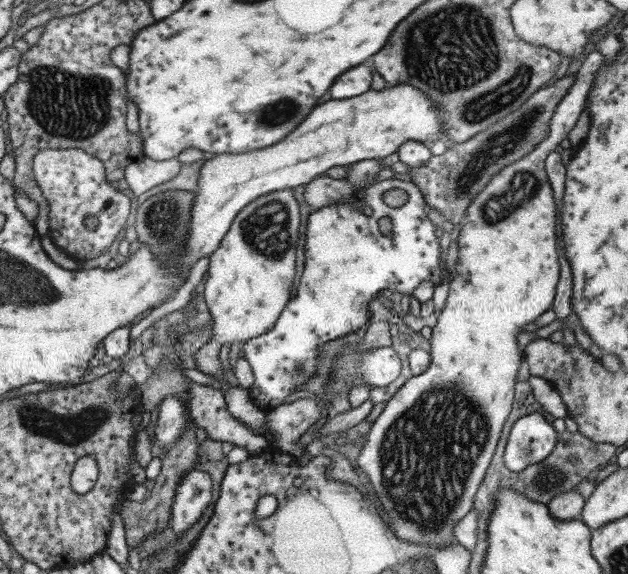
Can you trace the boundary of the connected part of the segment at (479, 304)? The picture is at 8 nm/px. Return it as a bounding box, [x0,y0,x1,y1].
[357,50,603,546]

